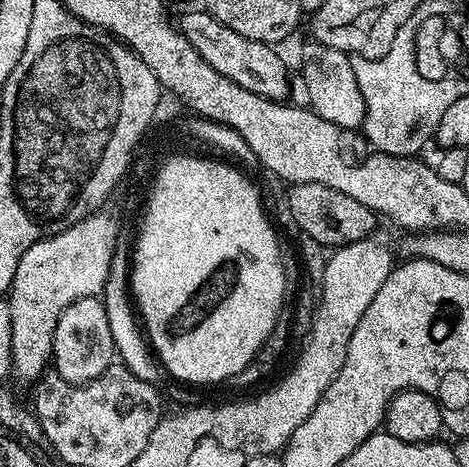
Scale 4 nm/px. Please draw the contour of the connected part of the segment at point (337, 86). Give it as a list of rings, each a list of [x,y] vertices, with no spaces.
[[[312,40],[306,43],[301,50],[305,67],[299,70],[299,77],[307,84],[308,105],[319,116],[323,116],[323,120],[331,120],[331,124],[340,130],[357,130],[365,119],[365,106],[359,80],[352,71],[350,55]]]

